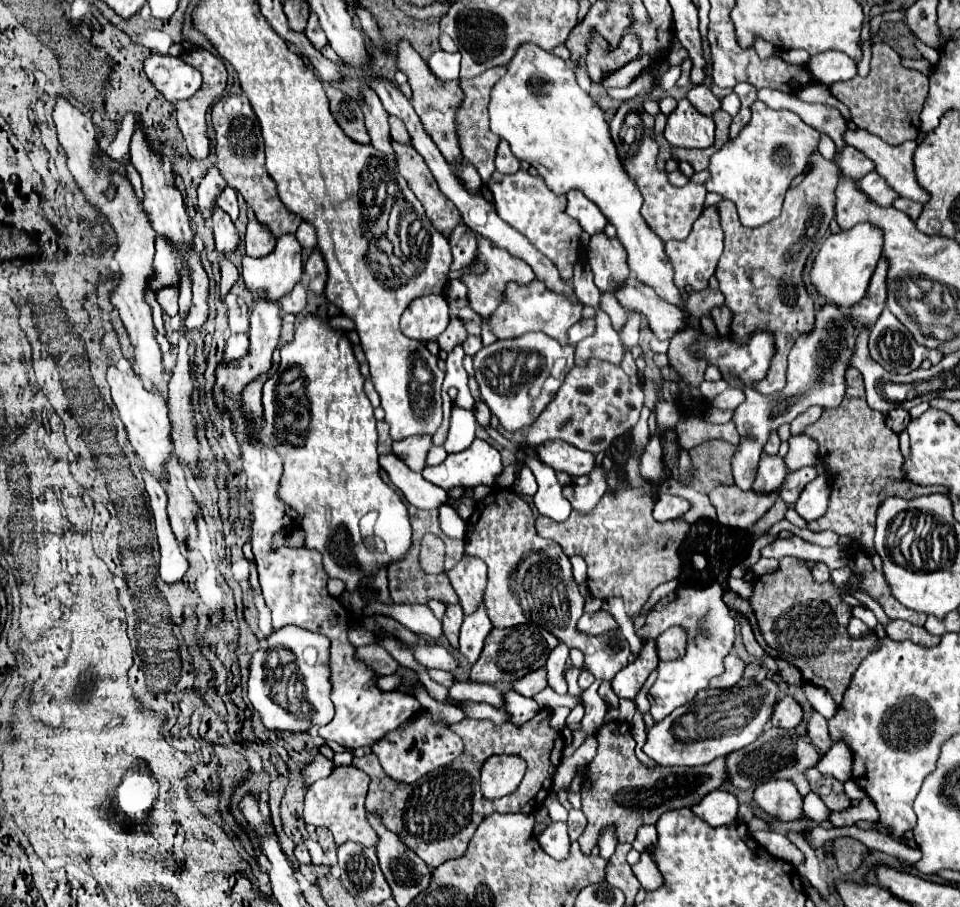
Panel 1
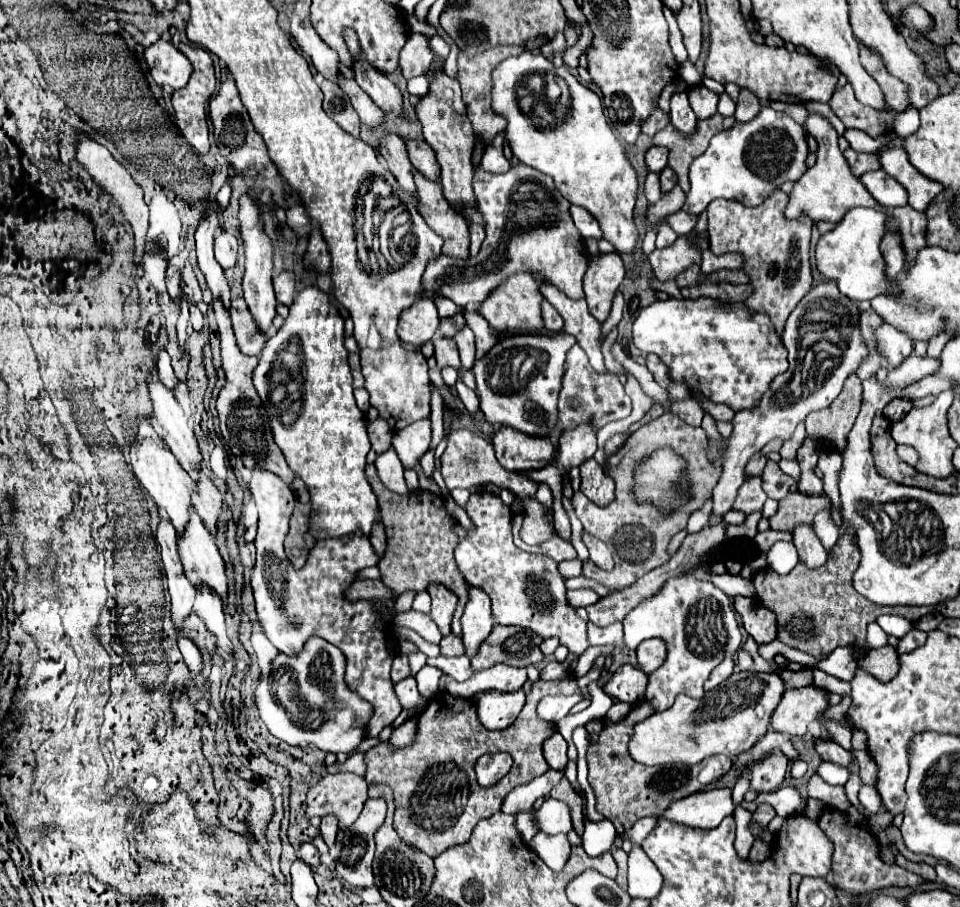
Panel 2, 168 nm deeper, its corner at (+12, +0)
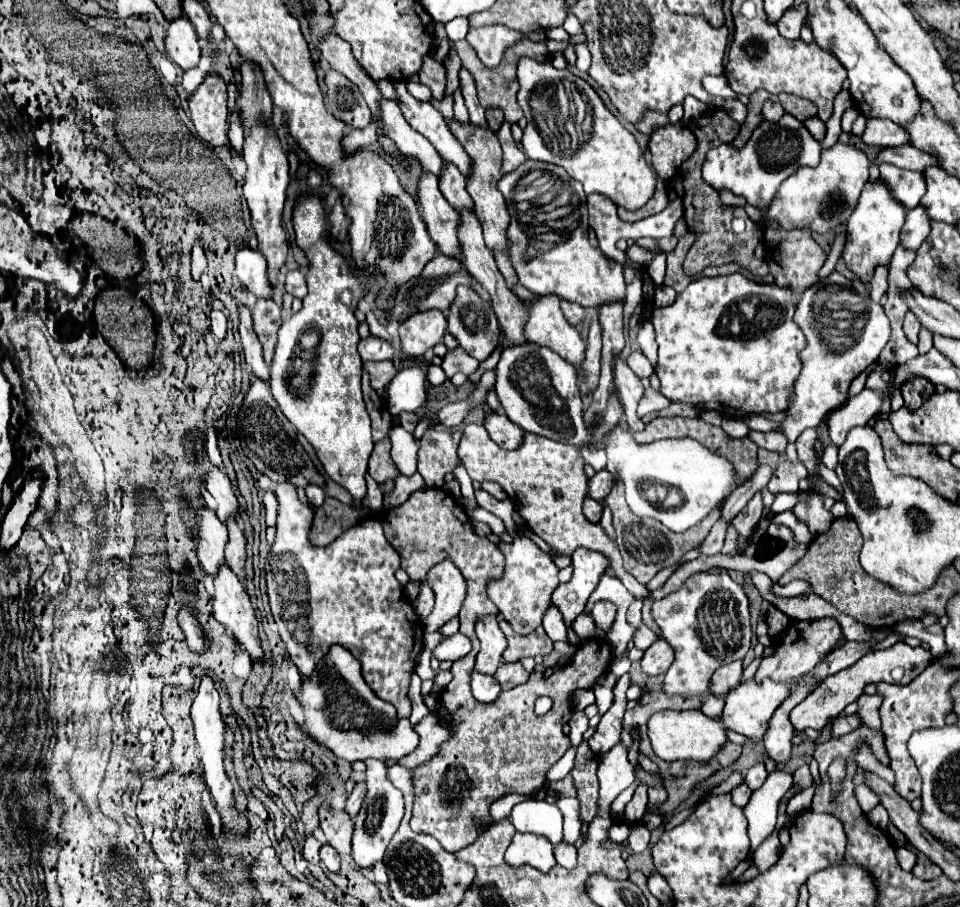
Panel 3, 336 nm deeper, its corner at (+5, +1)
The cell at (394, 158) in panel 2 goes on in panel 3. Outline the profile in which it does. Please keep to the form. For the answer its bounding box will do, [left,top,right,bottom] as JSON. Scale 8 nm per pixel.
[418,173,462,259]

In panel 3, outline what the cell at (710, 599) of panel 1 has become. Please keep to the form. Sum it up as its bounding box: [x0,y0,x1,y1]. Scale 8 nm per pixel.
[654,573,752,717]

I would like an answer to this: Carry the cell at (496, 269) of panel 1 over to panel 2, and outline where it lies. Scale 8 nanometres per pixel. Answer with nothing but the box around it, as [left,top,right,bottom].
[479,272,543,332]

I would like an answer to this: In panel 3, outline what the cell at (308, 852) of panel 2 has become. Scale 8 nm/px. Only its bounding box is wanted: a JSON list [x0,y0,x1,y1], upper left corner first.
[320,845,340,871]

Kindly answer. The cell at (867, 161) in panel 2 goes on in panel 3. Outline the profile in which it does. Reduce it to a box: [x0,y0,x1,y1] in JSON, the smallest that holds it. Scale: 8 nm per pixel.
[876,145,940,171]

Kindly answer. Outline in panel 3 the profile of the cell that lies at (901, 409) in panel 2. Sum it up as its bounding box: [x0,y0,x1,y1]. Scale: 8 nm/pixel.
[900,377,934,411]

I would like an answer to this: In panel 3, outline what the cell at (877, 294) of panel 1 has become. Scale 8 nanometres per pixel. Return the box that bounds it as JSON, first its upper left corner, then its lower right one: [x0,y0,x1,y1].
[900,205,930,251]

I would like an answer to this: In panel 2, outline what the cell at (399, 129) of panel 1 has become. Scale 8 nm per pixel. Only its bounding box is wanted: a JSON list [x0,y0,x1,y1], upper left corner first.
[403,138,439,180]

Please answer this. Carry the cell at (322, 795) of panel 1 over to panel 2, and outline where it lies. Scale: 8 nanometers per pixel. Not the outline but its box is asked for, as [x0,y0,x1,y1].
[305,772,367,830]

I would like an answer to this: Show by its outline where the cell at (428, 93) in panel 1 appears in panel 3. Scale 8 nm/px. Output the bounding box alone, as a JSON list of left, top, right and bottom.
[448,121,510,253]

